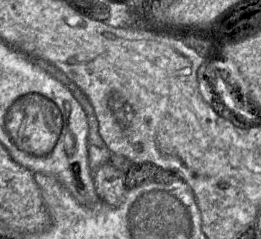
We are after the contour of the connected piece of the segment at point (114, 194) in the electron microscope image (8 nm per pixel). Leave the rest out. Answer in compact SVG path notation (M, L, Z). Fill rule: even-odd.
M107 162L93 172L93 178L95 191L103 202L119 206L124 201L127 192L125 173Z

